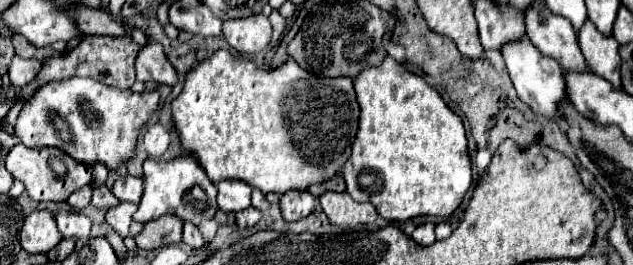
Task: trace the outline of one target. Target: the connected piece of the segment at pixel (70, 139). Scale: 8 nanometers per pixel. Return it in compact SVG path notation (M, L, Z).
M71 77L61 81L51 81L45 87L41 87L21 109L21 115L17 119L17 137L27 147L59 147L61 151L69 153L79 163L103 163L107 169L115 171L121 163L127 163L135 157L135 145L139 137L139 129L149 121L149 117L159 107L159 91L143 91L135 93L131 89L117 91L105 83L85 79L85 77Z

